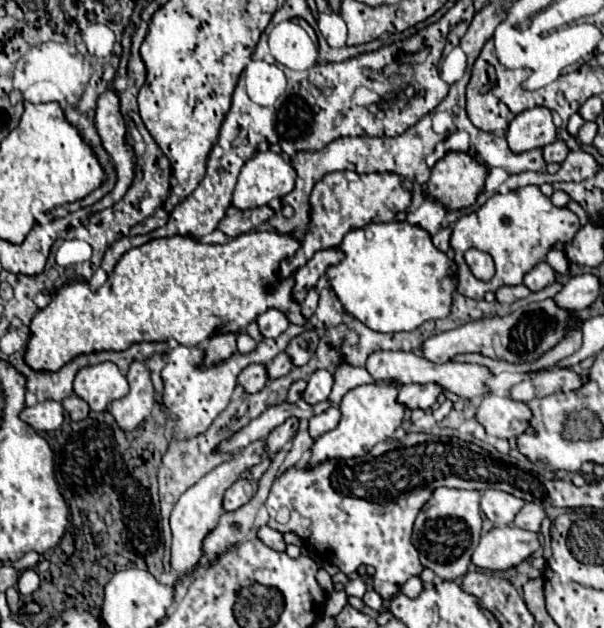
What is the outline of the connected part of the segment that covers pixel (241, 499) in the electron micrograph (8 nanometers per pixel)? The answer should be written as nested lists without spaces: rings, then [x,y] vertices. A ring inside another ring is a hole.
[[[240,478],[236,480],[224,494],[224,510],[226,512],[232,512],[232,510],[238,510],[240,506],[244,506],[246,502],[250,502],[250,498],[254,496],[254,482],[246,480],[246,478]]]

